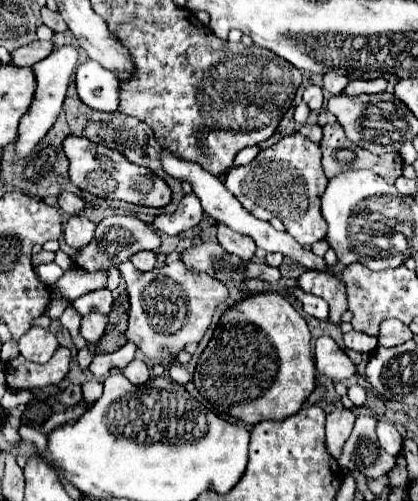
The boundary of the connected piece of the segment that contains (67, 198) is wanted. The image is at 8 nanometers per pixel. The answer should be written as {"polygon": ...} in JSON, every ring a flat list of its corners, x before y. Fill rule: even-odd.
{"polygon":[[73,193,59,195,59,209,69,215,81,215,85,211,85,201]]}

